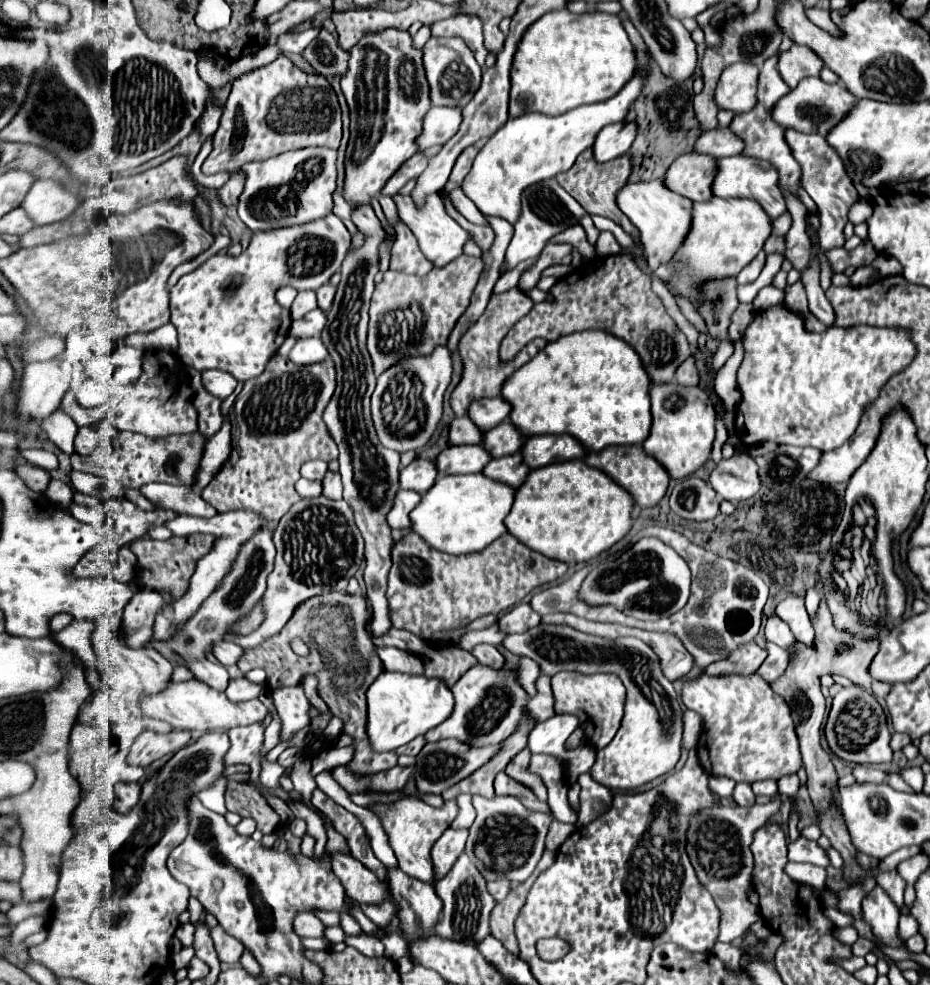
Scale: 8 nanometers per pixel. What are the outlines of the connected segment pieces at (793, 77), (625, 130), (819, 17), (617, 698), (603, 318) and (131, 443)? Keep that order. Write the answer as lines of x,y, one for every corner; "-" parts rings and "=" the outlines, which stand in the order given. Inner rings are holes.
794,44
790,50
778,54
778,72
790,88
806,76
818,76
822,68
822,60
806,46
=
618,122
602,128
598,140
594,142
594,156
598,162
608,162
626,154
636,138
638,124
636,122
=
810,8
810,10
806,10
806,16
816,24
816,26
820,26
820,28
826,28
828,32
838,32
832,24
832,20
830,20
830,12
828,10
820,10
820,8
=
560,672
560,674
554,674
552,678
552,692
556,698
556,704
554,704
556,712
576,714
580,718
580,728
584,730
588,740
598,732
598,748
604,748
610,744
610,740
620,728
620,720
624,716
624,700
626,700
626,690
622,688
622,682
618,680
618,676
614,674
582,676
578,672
=
616,254
586,260
580,268
560,278
550,288
550,294
554,296
554,302
534,304
532,310
522,316
506,334
500,346
502,362
510,362
534,338
546,338
552,342
564,334
592,328
612,332
614,336
626,340
642,358
644,368
654,384
674,380
678,364
692,356
686,336
668,316
662,300
652,292
650,276
644,274
630,256
=
120,432
116,440
96,450
92,456
72,456
72,468
88,474
96,474
102,478
114,478
126,488
140,488
148,482
166,482
166,484
182,484
190,486
202,456
202,440
198,440
198,432
186,436
166,436
166,438
148,438
144,434

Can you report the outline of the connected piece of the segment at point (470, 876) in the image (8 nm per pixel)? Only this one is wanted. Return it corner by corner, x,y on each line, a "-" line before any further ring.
462,854
456,860
456,864
452,866
452,870
440,882
434,884
434,890
436,890
438,898
442,900
442,914
436,924
436,932
440,936
454,938
454,940
466,940
468,944
476,944
484,936
490,934
488,918
490,918
490,912
496,902
486,890
486,880
478,872
478,868
474,868
474,864
470,862
470,858
466,854

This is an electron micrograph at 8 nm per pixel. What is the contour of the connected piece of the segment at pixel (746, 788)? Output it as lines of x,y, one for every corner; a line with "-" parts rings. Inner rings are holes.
736,784
732,798
736,800
738,806
754,806
754,794
752,794
750,784

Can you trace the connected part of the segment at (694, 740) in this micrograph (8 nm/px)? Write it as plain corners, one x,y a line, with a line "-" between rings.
684,710
682,748
692,750
692,748
697,747
703,725
702,718
696,716
696,712
692,712
692,710

